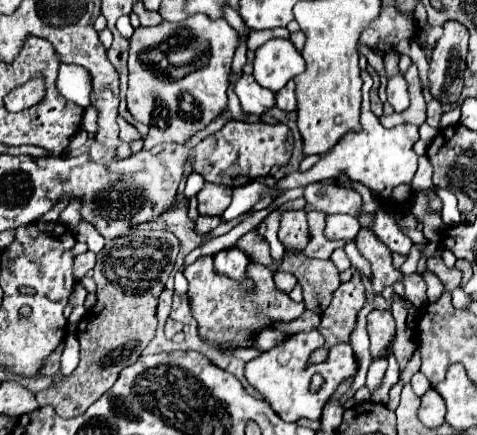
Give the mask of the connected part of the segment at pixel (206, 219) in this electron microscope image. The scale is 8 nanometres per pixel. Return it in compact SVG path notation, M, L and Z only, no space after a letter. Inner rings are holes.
M199 215L196 221L196 231L200 234L206 234L216 228L222 222L220 216L202 216Z

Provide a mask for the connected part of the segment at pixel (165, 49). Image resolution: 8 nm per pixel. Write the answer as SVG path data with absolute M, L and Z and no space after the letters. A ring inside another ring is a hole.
M190 16L178 24L170 24L168 20L162 20L158 26L138 26L134 30L134 36L130 38L130 58L128 58L130 82L128 82L126 98L128 98L130 114L138 122L150 128L148 136L144 138L144 150L150 150L152 146L162 142L182 144L194 132L204 128L208 122L212 122L216 116L220 116L226 110L228 106L226 88L228 88L230 64L240 42L242 42L242 36L238 34L238 30L230 28L230 24L224 18L212 20L208 16ZM160 60L164 60L168 68L178 68L182 72L180 78L172 78L164 74L158 64Z

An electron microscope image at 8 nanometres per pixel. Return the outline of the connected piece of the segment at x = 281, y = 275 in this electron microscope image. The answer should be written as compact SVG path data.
M282 270L274 272L274 282L276 282L276 284L278 284L278 288L280 288L280 290L284 290L284 292L290 292L290 290L294 288L294 284L296 284L294 276L290 276L288 272L282 272Z

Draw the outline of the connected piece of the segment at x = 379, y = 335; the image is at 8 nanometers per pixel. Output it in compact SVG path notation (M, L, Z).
M372 310L368 314L368 336L370 336L370 352L374 356L382 356L384 348L396 334L394 318L390 310Z

